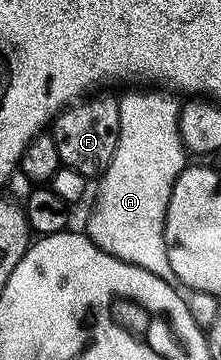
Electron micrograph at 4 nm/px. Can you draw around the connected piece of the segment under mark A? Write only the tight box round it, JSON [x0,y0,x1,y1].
[87,88,187,286]

